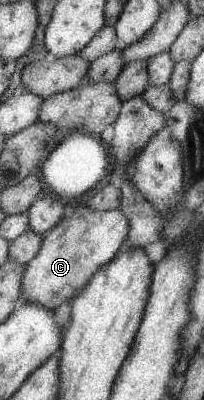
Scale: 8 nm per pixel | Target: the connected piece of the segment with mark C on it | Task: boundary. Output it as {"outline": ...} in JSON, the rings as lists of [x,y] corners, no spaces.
{"outline":[[[87,205],[85,208],[77,206],[71,216],[44,235],[39,254],[26,264],[22,296],[26,295],[30,303],[55,311],[87,288],[97,271],[115,259],[117,252],[125,248],[130,230],[129,218],[120,209],[96,211]]]}

